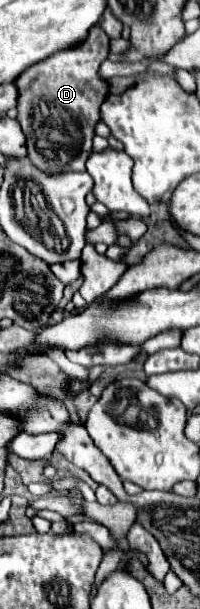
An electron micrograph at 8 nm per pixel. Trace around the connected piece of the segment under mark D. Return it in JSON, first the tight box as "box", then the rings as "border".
{"box":[17,26,109,176],"border":[[[93,26],[85,44],[55,52],[49,60],[29,66],[17,80],[17,122],[27,136],[27,160],[49,176],[81,172],[91,156],[91,140],[99,122],[99,104],[109,92],[109,82],[99,76],[99,66],[109,56],[109,38]]]}

